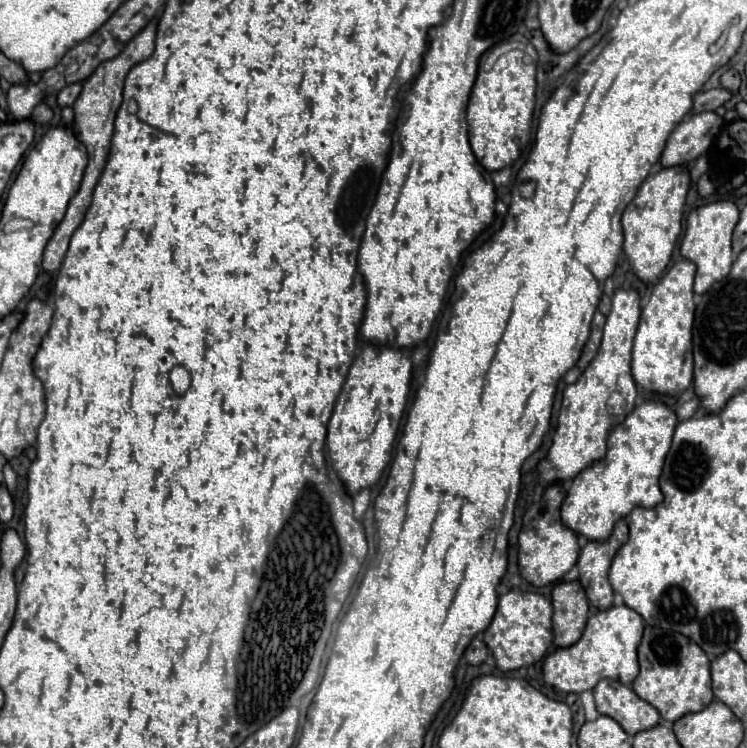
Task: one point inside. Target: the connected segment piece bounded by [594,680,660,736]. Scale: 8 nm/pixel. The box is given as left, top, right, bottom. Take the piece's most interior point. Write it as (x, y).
(614, 699)

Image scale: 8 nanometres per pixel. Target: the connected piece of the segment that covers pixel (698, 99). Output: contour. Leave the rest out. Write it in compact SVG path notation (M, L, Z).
M714 88L714 90L708 90L708 92L698 92L698 94L694 96L692 114L706 112L706 110L716 110L716 108L722 106L728 98L730 98L730 92L724 90L724 88Z

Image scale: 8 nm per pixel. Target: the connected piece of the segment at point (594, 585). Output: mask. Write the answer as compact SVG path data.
M620 520L614 526L612 536L606 542L588 542L578 558L580 584L586 590L586 598L598 608L606 610L612 606L612 586L608 582L608 570L618 548L628 540L628 526Z

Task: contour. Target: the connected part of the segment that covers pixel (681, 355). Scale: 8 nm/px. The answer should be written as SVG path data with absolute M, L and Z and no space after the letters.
M680 260L676 262L666 274L664 278L654 286L650 302L646 304L646 308L642 310L640 316L640 326L636 332L632 349L632 378L636 384L640 384L646 392L656 392L656 394L666 394L666 396L674 396L674 394L682 394L690 384L692 384L692 352L690 352L690 344L692 344L692 322L694 322L694 274L696 274L696 266L690 260Z

